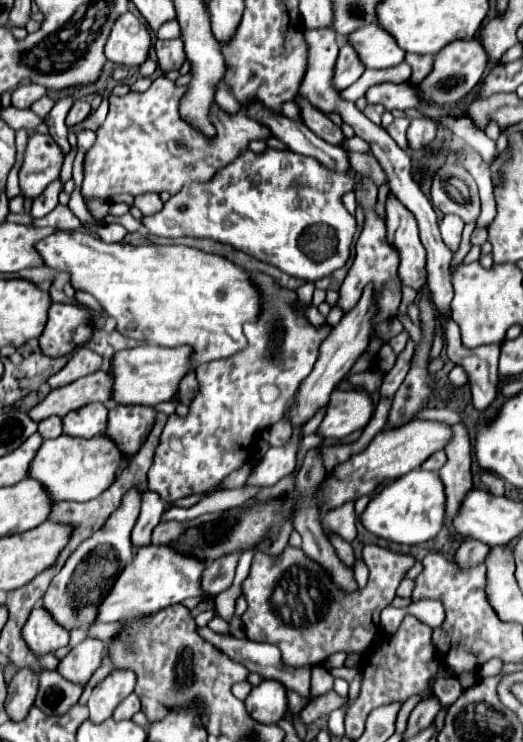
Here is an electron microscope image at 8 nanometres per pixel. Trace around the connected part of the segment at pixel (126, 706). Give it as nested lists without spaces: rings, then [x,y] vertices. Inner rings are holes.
[[[131,693],[123,703],[119,703],[119,707],[117,707],[115,713],[113,713],[113,719],[115,719],[115,721],[131,719],[139,709],[141,709],[141,701],[139,701],[139,697],[137,697],[135,693]]]

